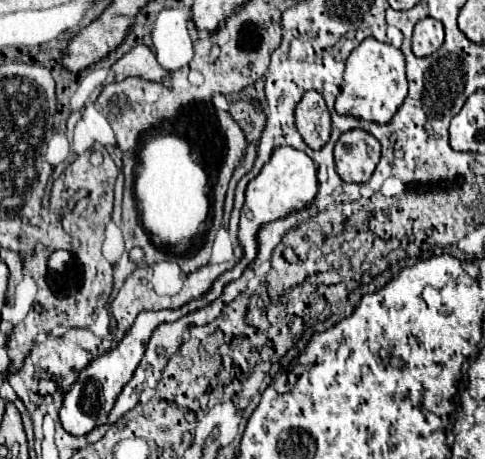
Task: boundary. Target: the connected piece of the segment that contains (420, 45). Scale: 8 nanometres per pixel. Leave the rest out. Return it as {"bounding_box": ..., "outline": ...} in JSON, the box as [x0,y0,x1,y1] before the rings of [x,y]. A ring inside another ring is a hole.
{"bounding_box":[413,17,443,57],"outline":[[[425,17],[415,23],[413,29],[413,53],[417,57],[425,57],[435,53],[443,43],[443,25],[433,17]]]}

